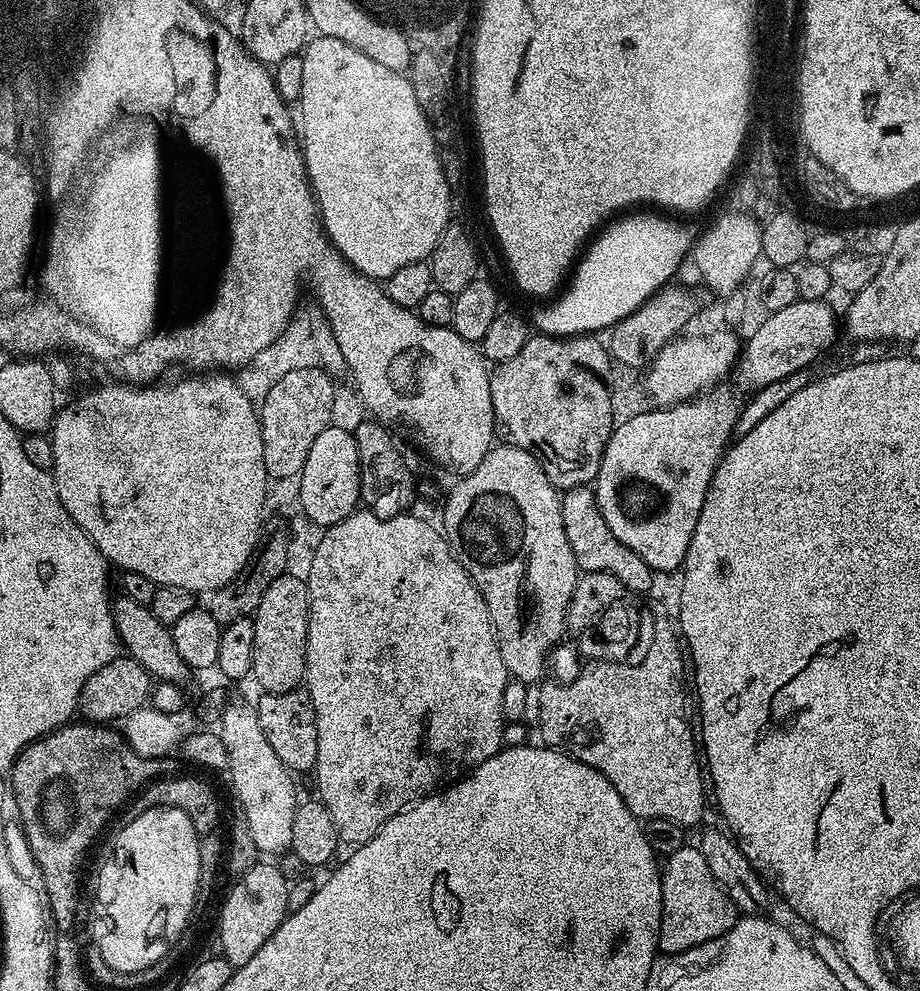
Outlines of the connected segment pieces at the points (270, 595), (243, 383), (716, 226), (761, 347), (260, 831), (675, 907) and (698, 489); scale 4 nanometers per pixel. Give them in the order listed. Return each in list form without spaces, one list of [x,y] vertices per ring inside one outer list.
[[[293,574],[274,578],[258,602],[254,617],[254,666],[251,679],[264,687],[265,693],[294,692],[301,687],[306,666],[308,633],[308,586]]]
[[[304,298],[297,303],[282,334],[270,346],[266,346],[265,350],[260,350],[251,362],[237,373],[236,379],[246,396],[253,402],[259,402],[283,375],[290,373],[291,370],[306,368],[321,369],[329,373],[336,382],[345,381],[350,374],[347,359],[342,356],[342,350],[334,338],[329,320],[326,319],[319,301],[312,298],[309,300]]]
[[[752,214],[729,215],[718,217],[701,236],[699,233],[694,240],[697,249],[696,259],[707,276],[704,284],[709,289],[713,288],[720,298],[739,289],[744,284],[742,282],[747,278],[748,271],[755,266],[756,259],[759,261],[762,256],[761,225],[757,217]]]
[[[797,298],[783,310],[769,312],[765,320],[752,332],[752,337],[743,341],[739,357],[730,380],[740,392],[755,394],[760,388],[793,376],[795,372],[811,369],[811,364],[831,346],[838,332],[838,316],[824,300],[802,300]]]
[[[229,701],[218,721],[218,731],[227,750],[227,771],[234,788],[232,792],[245,812],[244,819],[250,826],[257,851],[272,856],[287,851],[298,804],[295,777],[271,749],[261,723],[258,722],[255,707],[251,703]]]
[[[685,846],[667,856],[662,864],[660,885],[664,907],[658,945],[661,953],[685,952],[702,942],[725,936],[736,925],[738,909],[722,886],[718,886],[714,874],[710,874],[710,866],[706,866],[706,858],[702,858],[699,847]]]
[[[724,387],[701,392],[693,400],[683,400],[681,404],[652,406],[649,412],[636,412],[628,420],[619,421],[602,454],[594,481],[598,510],[602,510],[606,526],[610,526],[610,534],[614,534],[622,546],[630,546],[642,562],[652,567],[653,573],[672,572],[675,568],[677,571],[683,565],[690,538],[694,538],[694,526],[698,526],[698,514],[702,514],[706,502],[706,490],[730,447],[742,411],[742,400]]]

